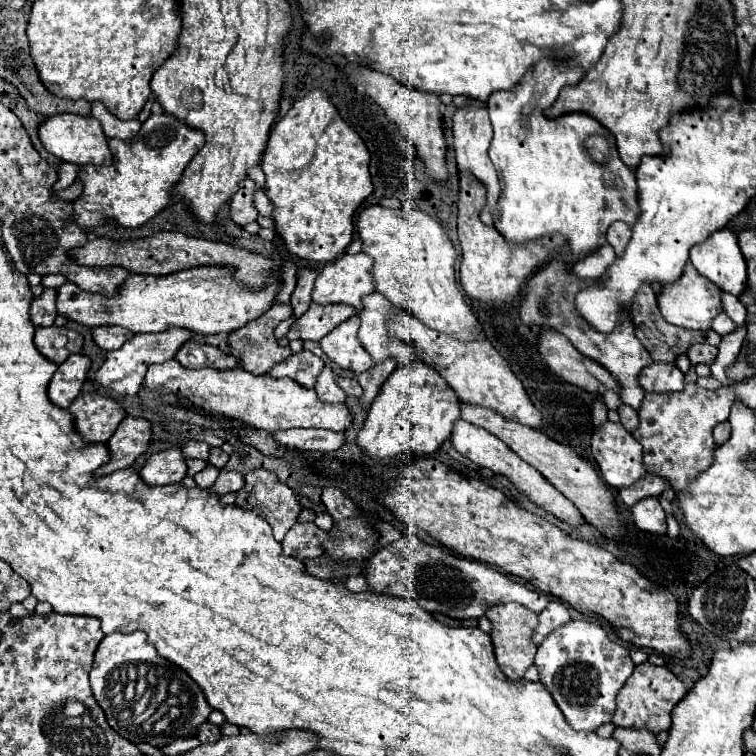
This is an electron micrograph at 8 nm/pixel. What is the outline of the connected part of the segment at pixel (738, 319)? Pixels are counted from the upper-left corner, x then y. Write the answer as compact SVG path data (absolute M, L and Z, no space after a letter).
M723 293L723 309L725 309L725 313L737 323L737 325L743 325L745 323L745 307L743 307L743 303L737 299L737 297L733 297L733 295L727 295L727 293Z

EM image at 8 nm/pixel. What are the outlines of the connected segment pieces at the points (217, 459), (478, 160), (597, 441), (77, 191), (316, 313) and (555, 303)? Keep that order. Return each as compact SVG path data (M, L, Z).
M211 447L211 453L209 453L209 463L211 463L211 465L223 469L225 463L227 463L227 459L229 459L229 455L227 455L225 451L221 451L219 447Z
M473 101L471 105L467 105L467 109L457 109L457 113L453 115L453 149L455 149L455 159L457 159L457 169L459 171L471 171L485 187L487 187L487 205L481 211L481 221L485 225L493 225L493 211L497 207L497 199L499 199L499 179L497 179L497 171L487 155L491 137L493 137L493 127L489 123L489 115L487 109L481 101Z
M607 421L603 427L593 429L593 437L591 437L591 453L599 465L601 477L605 479L607 485L623 489L623 487L631 487L635 485L639 479L643 479L647 475L647 469L643 465L643 447L639 445L639 441L623 429L621 423L611 423Z
M75 181L73 183L73 185L68 187L65 191L62 191L60 193L51 192L51 197L55 198L55 199L73 201L74 199L79 197L79 195L81 195L82 190L83 190L83 187L82 187L81 183L77 183L77 181Z
M311 303L309 311L303 313L287 333L287 339L309 339L321 341L329 331L333 331L339 323L355 315L353 307L347 305L317 305Z
M561 259L551 261L547 267L543 267L543 271L539 271L531 279L531 283L527 283L523 303L519 307L521 321L527 325L535 323L541 327L559 329L575 345L577 351L581 351L585 357L591 357L593 361L603 365L611 375L615 375L615 379L619 383L621 401L627 403L629 407L633 407L635 411L639 411L643 395L645 395L643 387L639 385L639 373L645 365L651 365L653 359L651 359L649 351L639 343L639 339L635 339L631 319L623 319L623 327L619 331L613 331L611 335L599 335L597 331L591 331L591 327L587 327L587 323L583 323L583 319L579 319L573 301L575 301L575 295L583 287L587 287L587 283L591 283L591 281L575 279L575 275L571 275L571 271L565 267L565 263Z

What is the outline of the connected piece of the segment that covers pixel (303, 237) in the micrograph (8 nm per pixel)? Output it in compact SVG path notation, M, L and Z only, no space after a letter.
M313 89L305 97L295 99L285 117L277 119L265 147L261 169L267 177L265 191L275 203L273 219L277 225L277 233L283 237L287 251L301 259L317 263L327 263L339 257L353 239L351 217L355 209L365 201L365 197L373 191L373 183L369 173L369 151L363 139L351 125L347 125L339 117L325 91Z

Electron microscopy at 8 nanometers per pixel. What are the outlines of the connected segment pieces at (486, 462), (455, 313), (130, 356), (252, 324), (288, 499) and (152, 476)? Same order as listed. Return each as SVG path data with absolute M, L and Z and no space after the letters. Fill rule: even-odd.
M459 419L459 421L453 425L451 443L453 443L453 447L455 447L463 457L475 461L479 467L487 467L487 469L491 469L491 471L495 471L495 473L501 473L501 475L509 477L519 491L523 491L529 499L533 499L533 503L541 505L545 511L557 515L559 519L563 519L563 521L567 521L567 523L571 523L571 525L577 525L577 523L583 521L583 517L581 517L581 513L577 511L577 507L575 507L565 495L561 495L535 467L531 467L531 465L525 463L521 457L517 457L517 455L515 455L501 439L497 439L493 433L489 433L489 431L477 427L477 425L471 425L471 423L463 421L463 419Z
M375 203L359 211L355 227L363 241L363 251L373 259L371 277L381 295L391 303L409 309L431 329L459 339L473 339L481 333L479 321L465 305L463 293L457 289L455 245L433 217L421 209L389 209Z
M171 327L159 335L135 335L131 337L121 349L109 351L105 363L101 365L101 369L95 373L95 379L89 381L83 391L93 391L97 387L105 387L111 389L113 393L119 395L135 395L143 383L143 375L147 373L147 367L153 363L163 363L167 359L173 359L175 351L191 337L191 333L187 331L179 331L179 327Z
M275 303L275 305L273 305L267 313L263 313L261 317L253 319L253 321L249 321L247 325L243 325L243 327L239 327L239 329L235 329L235 331L229 333L227 343L229 343L229 347L231 347L231 355L235 355L235 357L239 359L239 365L241 365L243 369L247 369L247 371L251 371L251 373L255 373L255 375L263 375L263 373L267 373L275 363L279 363L279 361L283 361L285 357L291 355L289 347L279 345L277 339L275 339L275 335L273 335L275 327L277 327L283 319L287 319L291 313L293 313L293 311L291 311L291 305Z
M263 467L251 469L245 475L245 485L239 491L235 491L235 505L245 509L245 511L261 515L263 519L267 519L267 523L271 525L273 535L275 535L277 541L281 541L285 537L285 533L297 523L297 517L301 513L301 505L295 499L293 489L287 487L283 481L279 481L275 473L271 473L271 471L263 469Z
M177 447L151 455L145 461L145 465L139 469L139 477L149 487L179 483L185 477L185 473L187 473L187 465L183 455L179 455Z

